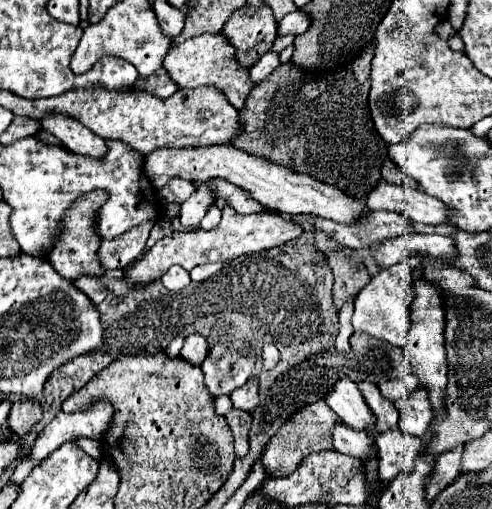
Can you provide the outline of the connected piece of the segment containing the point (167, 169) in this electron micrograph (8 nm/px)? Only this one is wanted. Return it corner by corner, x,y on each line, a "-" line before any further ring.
215,144
215,146
199,146
199,148
161,148
145,156
145,172
149,174
149,180
155,188
167,186
173,178
185,178
185,180
205,180
205,178
225,178
231,184
237,184
239,188
251,192
251,196
277,210
287,214
313,214
331,218
335,222
353,222
357,220
367,208
357,200
341,190
313,180
309,174
295,174
285,166
277,166
265,158
249,156
243,150
233,148
231,144

